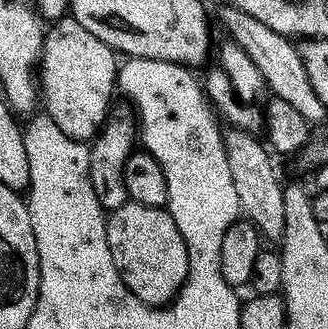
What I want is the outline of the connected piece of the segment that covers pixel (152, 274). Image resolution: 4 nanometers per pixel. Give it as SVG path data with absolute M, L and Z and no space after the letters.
M129 155L128 160L124 162L126 193L131 201L108 213L110 226L107 240L114 265L126 289L149 307L162 307L176 298L180 286L186 281L188 246L184 234L178 229L178 225L174 225L174 217L165 209L168 201L162 201L162 185L144 185L146 169L148 161L142 159L142 185L138 185L140 181L138 157Z

